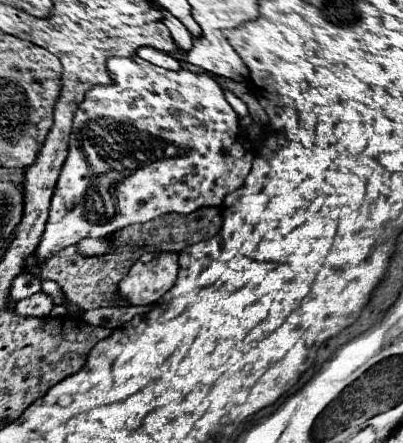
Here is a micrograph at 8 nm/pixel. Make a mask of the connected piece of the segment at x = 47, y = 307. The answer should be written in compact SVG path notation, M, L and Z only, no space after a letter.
M43 291L17 301L13 307L13 311L23 317L47 317L51 309L53 309L53 299Z

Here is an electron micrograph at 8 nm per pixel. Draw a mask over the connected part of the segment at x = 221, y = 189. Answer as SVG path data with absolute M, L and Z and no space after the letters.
M133 55L133 57L111 57L107 61L107 71L113 83L109 85L95 85L85 93L85 99L81 101L75 119L73 119L73 131L69 137L69 155L65 159L65 165L61 169L53 199L51 199L51 209L49 209L49 219L45 225L45 231L39 239L39 245L35 249L35 261L37 265L43 265L47 259L51 259L55 253L59 253L61 249L75 245L81 237L105 237L113 231L119 231L127 225L133 223L145 223L151 221L159 215L165 213L193 213L195 209L201 207L215 207L221 205L223 197L235 189L239 189L245 183L245 177L251 171L251 161L253 161L253 143L249 141L249 137L243 133L243 129L239 127L239 117L237 113L233 113L231 105L225 101L223 89L219 87L219 83L215 79L211 79L209 75L201 73L191 73L187 69L181 71L165 71L161 67L153 67L151 63L143 61L141 57Z

